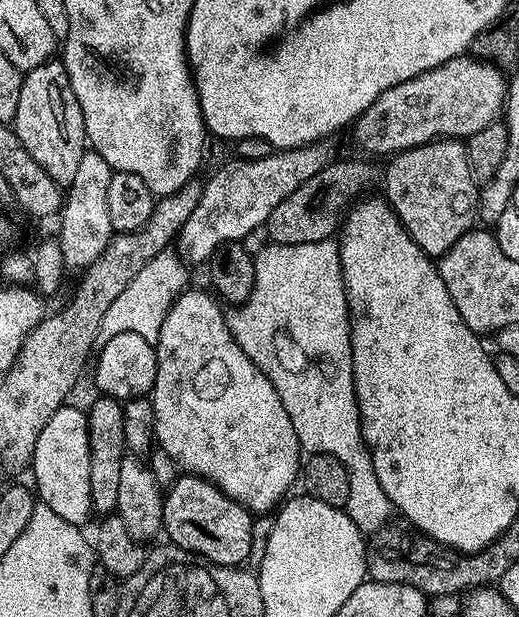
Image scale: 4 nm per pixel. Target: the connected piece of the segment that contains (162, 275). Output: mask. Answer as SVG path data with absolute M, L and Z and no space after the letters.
M170 254L157 255L151 263L144 265L144 269L136 273L128 289L124 289L120 297L116 297L112 309L108 309L106 320L102 323L101 334L103 336L109 337L121 331L135 331L148 340L157 340L160 325L164 325L164 317L168 313L170 304L188 287L187 264L177 254L174 254L175 256Z

